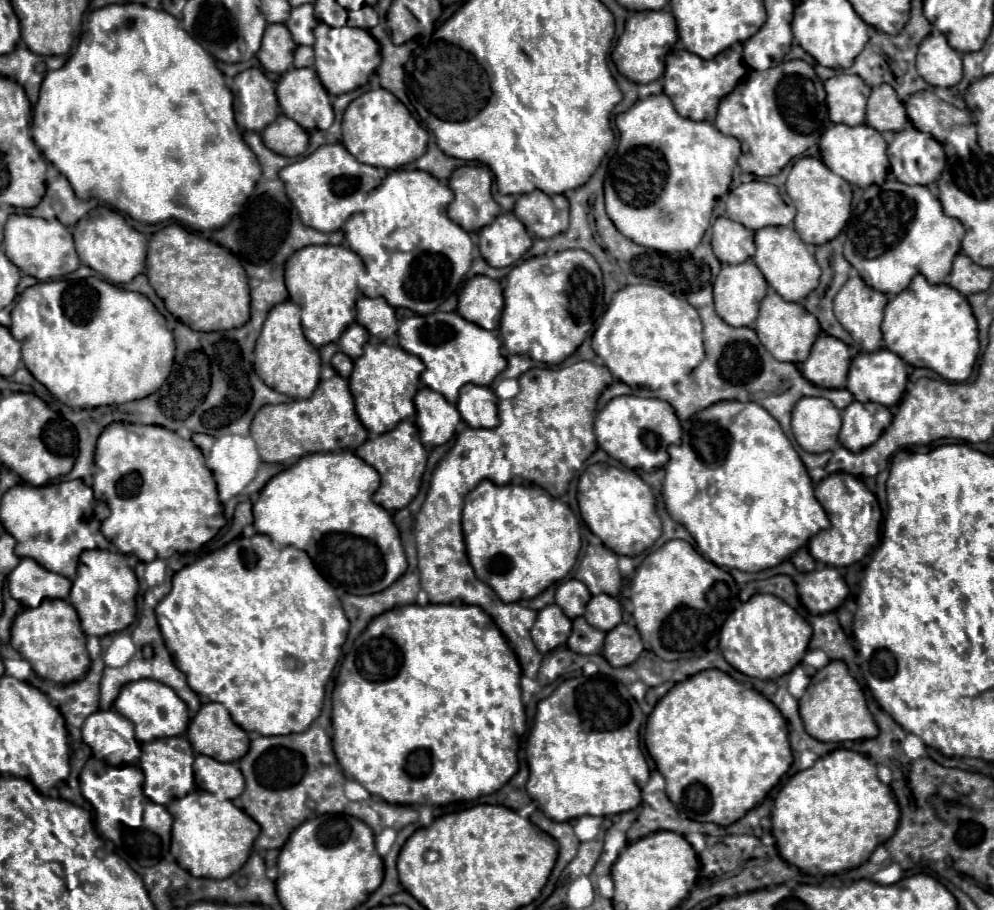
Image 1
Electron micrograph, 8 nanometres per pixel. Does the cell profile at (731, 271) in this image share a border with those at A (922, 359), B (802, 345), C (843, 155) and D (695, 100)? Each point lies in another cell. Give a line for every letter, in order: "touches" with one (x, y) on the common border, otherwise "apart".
A: apart
B: touches (758, 307)
C: apart
D: apart

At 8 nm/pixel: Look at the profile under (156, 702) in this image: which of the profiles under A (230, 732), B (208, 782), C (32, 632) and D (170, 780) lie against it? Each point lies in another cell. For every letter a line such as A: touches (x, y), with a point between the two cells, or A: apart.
A: touches (188, 724)
B: apart
C: apart
D: touches (163, 737)

